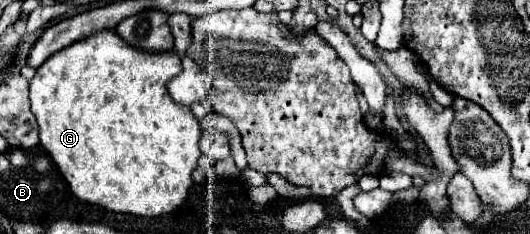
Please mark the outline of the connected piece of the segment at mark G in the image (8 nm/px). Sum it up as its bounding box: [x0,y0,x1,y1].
[30,30,202,218]

